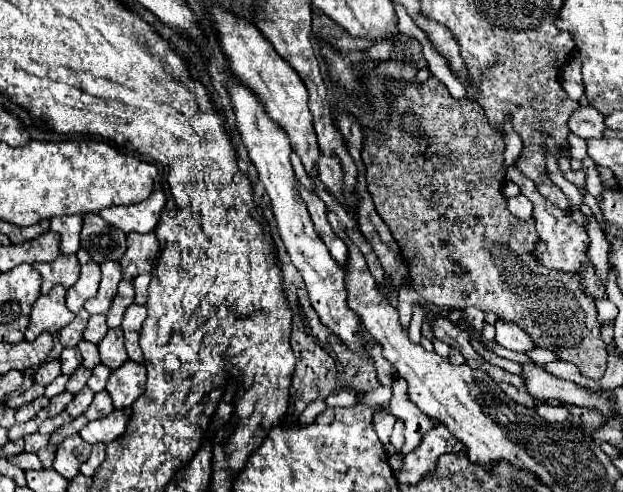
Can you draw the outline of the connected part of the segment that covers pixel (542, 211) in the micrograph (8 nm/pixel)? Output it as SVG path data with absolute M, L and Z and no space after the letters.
M509 165L507 179L517 183L521 193L527 199L531 199L531 203L533 203L533 219L535 219L535 225L537 225L537 233L541 237L539 243L537 243L537 249L535 249L537 261L543 263L549 269L579 273L583 269L583 265L587 263L587 249L589 249L587 231L581 225L577 225L567 211L555 209L555 205L551 205L547 199L543 199L543 195L537 191L535 183L529 177L523 177L523 173L519 173L519 169L515 169L515 165Z

